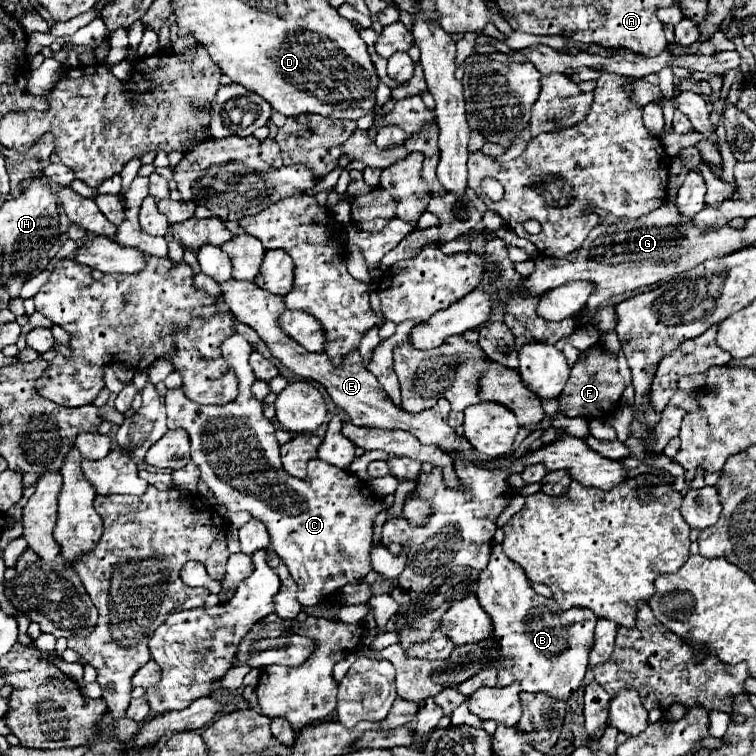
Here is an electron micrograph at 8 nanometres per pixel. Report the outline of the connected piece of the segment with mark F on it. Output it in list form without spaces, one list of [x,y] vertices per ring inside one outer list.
[[[600,343],[592,345],[588,351],[580,353],[578,361],[572,367],[572,375],[566,383],[566,389],[560,397],[560,413],[566,417],[602,417],[608,413],[608,405],[616,407],[626,389],[624,377],[618,373],[616,353],[604,351]]]

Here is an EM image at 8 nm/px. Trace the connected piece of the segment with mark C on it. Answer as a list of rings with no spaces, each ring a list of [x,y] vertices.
[[[238,333],[228,337],[222,343],[222,357],[236,371],[240,383],[240,395],[236,401],[228,405],[198,405],[192,403],[182,389],[172,389],[166,393],[166,409],[168,409],[168,429],[186,429],[192,441],[192,459],[200,467],[202,479],[208,483],[210,491],[218,501],[226,505],[228,511],[248,511],[254,519],[260,519],[270,533],[270,547],[280,555],[286,563],[290,575],[298,583],[298,603],[302,607],[314,607],[332,595],[336,595],[346,583],[362,581],[370,569],[370,543],[372,543],[372,527],[378,513],[388,511],[390,505],[378,497],[370,485],[340,467],[324,463],[316,459],[316,469],[308,471],[306,479],[290,477],[282,469],[280,461],[280,443],[276,439],[276,427],[262,415],[262,401],[254,399],[250,387],[256,381],[248,357],[254,347]]]

